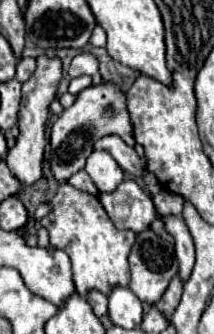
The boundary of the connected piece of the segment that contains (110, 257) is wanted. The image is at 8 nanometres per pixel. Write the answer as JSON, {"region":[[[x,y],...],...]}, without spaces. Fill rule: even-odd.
{"region":[[[67,182],[59,186],[57,194],[51,198],[51,204],[53,212],[47,214],[41,220],[41,224],[49,230],[51,246],[69,254],[77,294],[87,296],[93,288],[103,294],[111,294],[115,286],[127,286],[129,284],[127,254],[135,242],[135,232],[117,230],[97,196],[81,192]]]}

